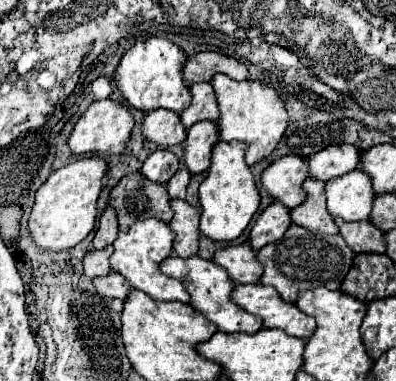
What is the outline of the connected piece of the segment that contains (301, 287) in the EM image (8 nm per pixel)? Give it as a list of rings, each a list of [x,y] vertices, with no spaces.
[[[292,224],[282,240],[266,244],[258,252],[258,260],[264,264],[264,276],[260,282],[266,286],[274,286],[280,292],[282,300],[296,302],[300,292],[314,290],[318,286],[324,286],[328,290],[340,290],[340,284],[344,282],[344,278],[354,262],[354,252],[346,246],[346,242],[340,234],[322,236],[322,234],[314,234],[314,232],[306,230],[304,226]]]

